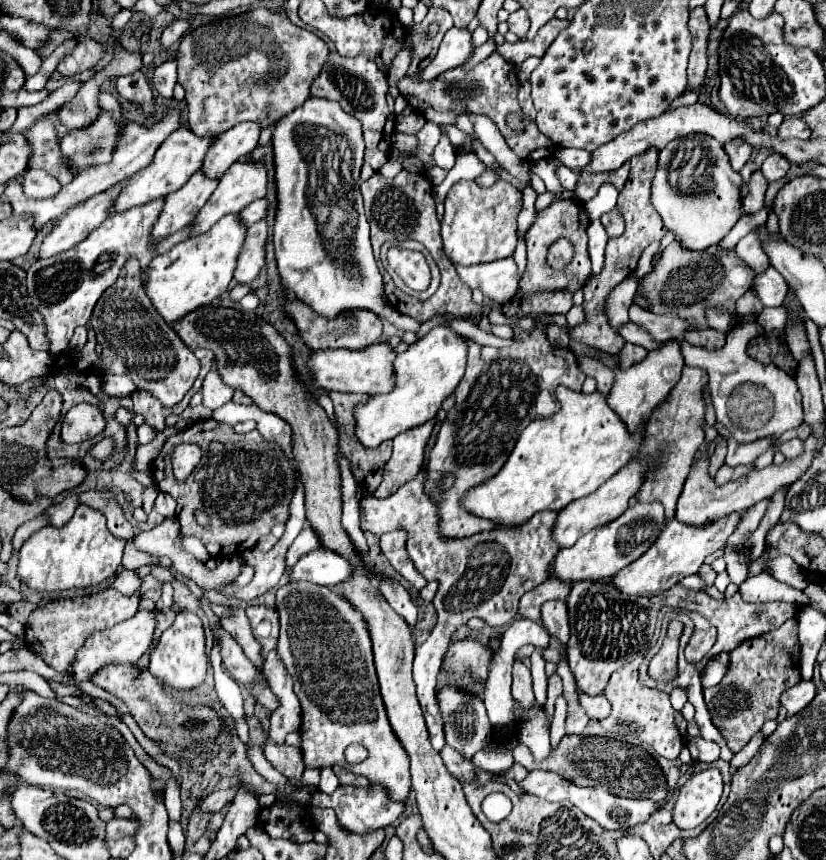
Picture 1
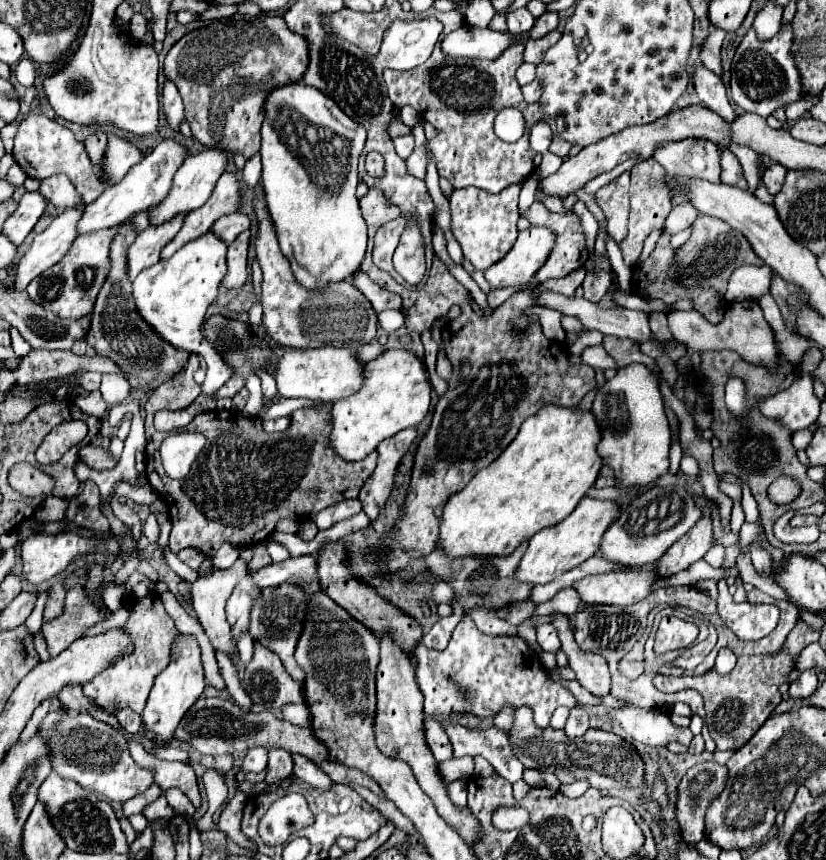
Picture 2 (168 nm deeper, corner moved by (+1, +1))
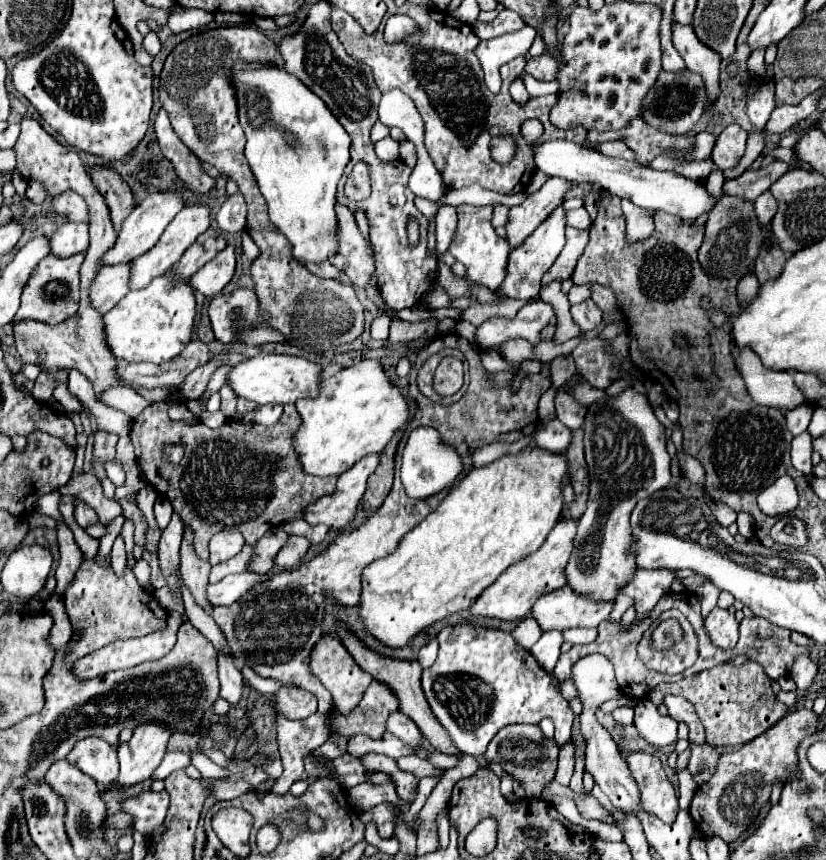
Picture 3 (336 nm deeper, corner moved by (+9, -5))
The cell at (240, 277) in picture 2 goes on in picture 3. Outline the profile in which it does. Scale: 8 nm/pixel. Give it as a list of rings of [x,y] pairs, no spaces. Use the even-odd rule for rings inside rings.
[[[227,245],[209,265],[203,265],[193,277],[191,285],[205,297],[217,297],[221,289],[233,279],[235,273],[235,247]]]

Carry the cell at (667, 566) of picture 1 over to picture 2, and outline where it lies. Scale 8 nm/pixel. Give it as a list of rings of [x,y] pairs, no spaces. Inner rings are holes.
[[[645,565],[639,571],[625,569],[605,575],[587,575],[575,581],[571,587],[579,593],[581,607],[591,605],[631,605],[651,595],[651,585],[657,581],[649,571],[655,565]]]

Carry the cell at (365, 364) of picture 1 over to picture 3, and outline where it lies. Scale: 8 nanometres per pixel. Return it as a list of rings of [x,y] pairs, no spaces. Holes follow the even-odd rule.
[[[261,353],[233,367],[233,371],[229,373],[229,387],[235,391],[237,397],[251,399],[259,405],[265,405],[265,403],[287,405],[305,397],[317,397],[319,387],[321,387],[321,371],[323,371],[321,363],[313,363],[305,357]]]

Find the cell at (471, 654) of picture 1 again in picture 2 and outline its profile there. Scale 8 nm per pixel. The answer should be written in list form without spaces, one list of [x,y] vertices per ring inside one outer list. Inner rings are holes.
[[[463,617],[459,625],[453,631],[453,637],[447,645],[445,651],[433,651],[427,649],[423,643],[417,647],[417,683],[419,689],[425,697],[425,713],[427,715],[441,715],[441,717],[451,717],[453,713],[469,713],[481,719],[487,719],[494,716],[502,705],[511,705],[513,708],[519,708],[526,705],[533,709],[533,719],[537,727],[549,727],[551,713],[559,706],[575,707],[577,699],[575,695],[565,689],[563,685],[555,683],[547,669],[543,667],[541,659],[535,657],[537,653],[519,637],[519,635],[501,635],[501,637],[491,637],[479,631],[473,623],[471,617]]]

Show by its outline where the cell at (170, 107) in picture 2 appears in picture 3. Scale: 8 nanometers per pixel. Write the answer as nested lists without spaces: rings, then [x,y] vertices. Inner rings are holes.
[[[159,109],[157,119],[155,119],[155,135],[159,141],[159,147],[163,151],[163,155],[173,163],[177,175],[195,191],[205,193],[213,187],[213,179],[201,169],[197,155],[193,155],[183,143],[181,139],[173,133],[169,117],[165,113],[165,109]]]

